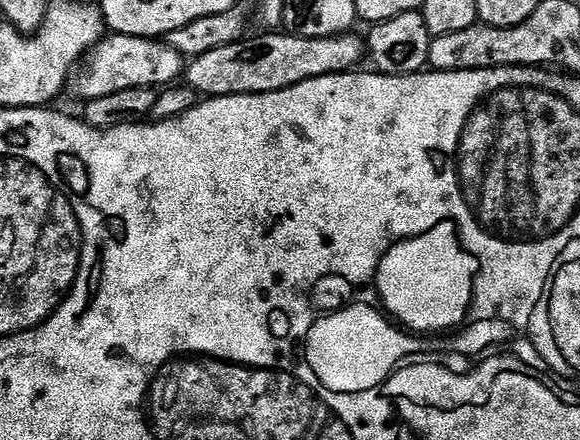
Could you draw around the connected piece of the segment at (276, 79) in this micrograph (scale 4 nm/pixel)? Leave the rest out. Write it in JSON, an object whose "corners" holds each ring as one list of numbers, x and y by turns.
{"corners":[[270,31,267,37,243,39,216,47,216,51,208,51,204,55,193,58,185,66,184,81,189,88,203,98,231,97,237,93,275,93,293,85,299,85,313,77,323,77,329,73,345,73,353,70,358,60,364,57,364,41,361,36,354,37,353,32,342,34,340,37,291,37,285,31]]}

